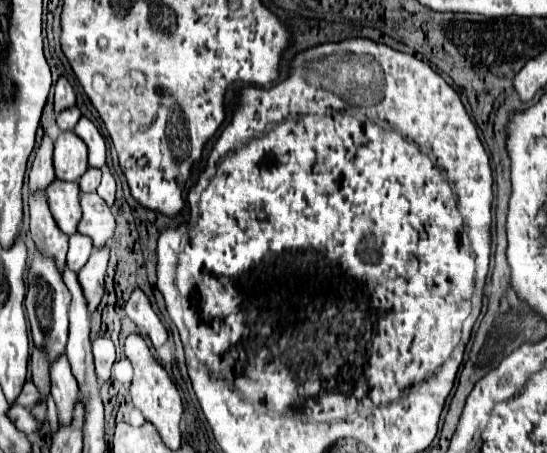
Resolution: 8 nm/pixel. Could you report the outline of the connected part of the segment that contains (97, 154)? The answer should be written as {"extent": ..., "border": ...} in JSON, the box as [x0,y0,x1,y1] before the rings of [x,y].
{"extent":[74,116,106,168],"border":[[[82,116],[74,128],[74,132],[86,142],[88,146],[88,164],[90,166],[96,166],[96,168],[102,168],[104,162],[106,162],[106,144],[104,144],[104,138],[100,134],[100,130],[86,118]]]}

